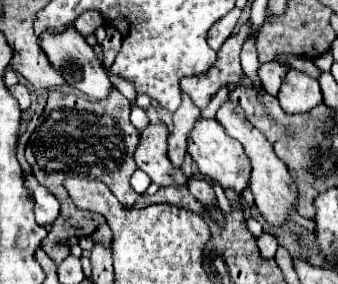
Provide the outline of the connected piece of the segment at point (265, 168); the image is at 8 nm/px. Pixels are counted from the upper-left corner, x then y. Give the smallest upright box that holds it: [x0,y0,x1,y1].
[215,99,297,227]

